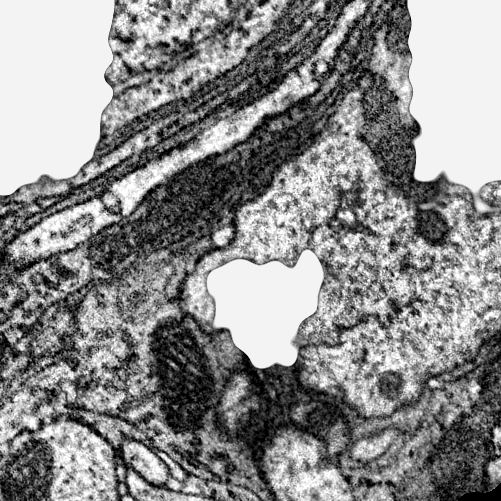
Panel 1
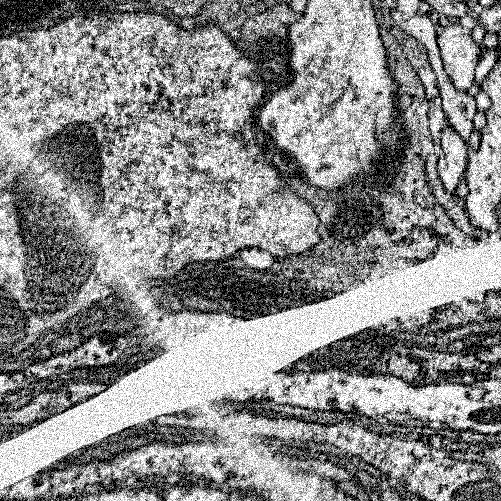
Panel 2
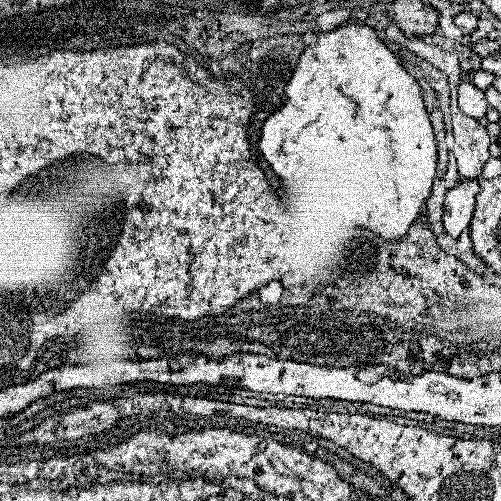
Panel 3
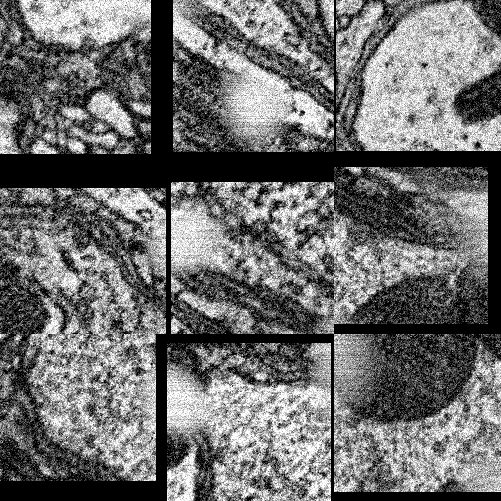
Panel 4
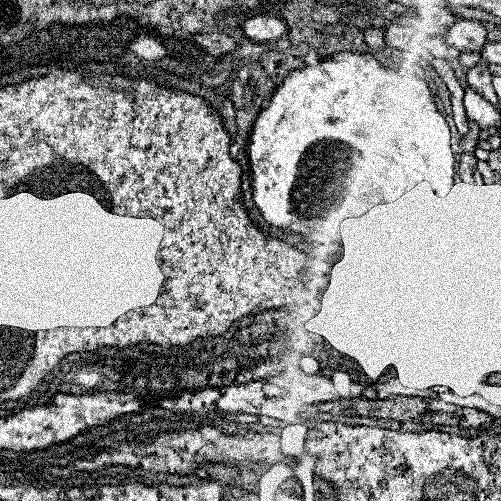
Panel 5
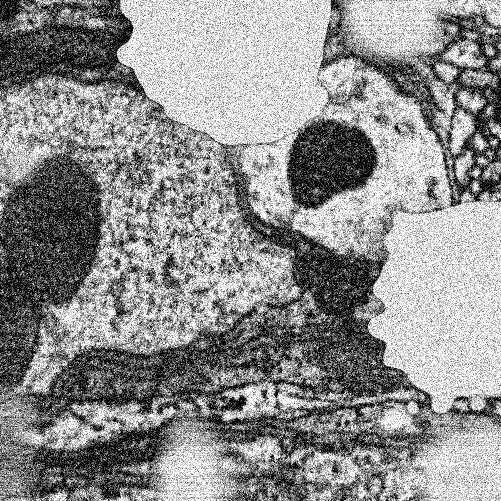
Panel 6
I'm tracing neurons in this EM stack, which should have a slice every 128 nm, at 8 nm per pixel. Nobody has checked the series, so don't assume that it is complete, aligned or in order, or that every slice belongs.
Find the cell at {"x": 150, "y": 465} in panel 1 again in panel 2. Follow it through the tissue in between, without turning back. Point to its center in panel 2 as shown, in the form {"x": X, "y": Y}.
{"x": 452, "y": 166}

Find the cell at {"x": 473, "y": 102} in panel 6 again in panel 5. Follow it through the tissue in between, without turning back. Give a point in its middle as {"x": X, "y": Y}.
{"x": 480, "y": 78}

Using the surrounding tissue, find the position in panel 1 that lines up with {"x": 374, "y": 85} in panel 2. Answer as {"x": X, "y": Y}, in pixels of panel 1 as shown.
{"x": 230, "y": 445}

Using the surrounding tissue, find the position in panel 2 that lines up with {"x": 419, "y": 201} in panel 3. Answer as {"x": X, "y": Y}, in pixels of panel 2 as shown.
{"x": 407, "y": 179}

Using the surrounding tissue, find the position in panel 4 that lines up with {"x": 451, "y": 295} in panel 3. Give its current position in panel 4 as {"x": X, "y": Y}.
{"x": 94, "y": 303}

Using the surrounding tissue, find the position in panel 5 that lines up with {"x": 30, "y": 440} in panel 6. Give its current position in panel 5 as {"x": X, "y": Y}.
{"x": 28, "y": 448}

